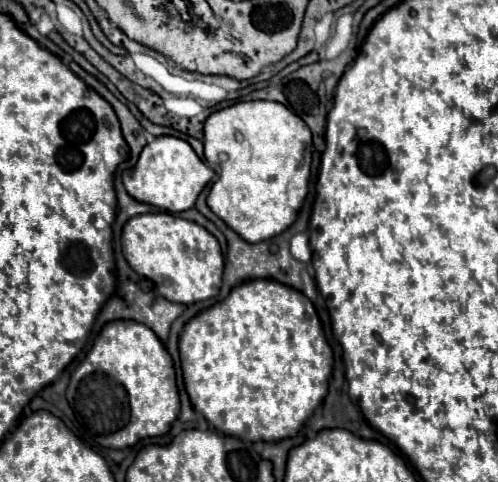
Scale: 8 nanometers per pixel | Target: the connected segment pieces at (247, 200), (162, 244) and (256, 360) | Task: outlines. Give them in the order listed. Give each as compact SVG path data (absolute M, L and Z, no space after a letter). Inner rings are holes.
M276 101L234 103L212 113L204 123L204 157L216 163L220 177L208 193L208 207L248 243L280 235L296 221L306 199L310 167L302 163L310 145L308 125Z
M146 213L132 217L122 231L122 251L130 267L150 279L154 289L168 301L192 305L218 295L222 285L224 257L214 235L198 223L170 213Z
M254 279L254 281L246 281L246 283L238 285L238 287L234 287L224 301L220 301L218 305L210 307L204 313L200 313L198 317L190 319L184 325L184 331L180 335L180 367L182 367L184 387L186 387L186 393L190 397L192 407L196 411L200 411L206 417L206 421L216 427L216 431L220 431L220 433L224 433L228 437L238 437L242 441L252 441L252 443L254 441L268 441L268 443L276 443L276 441L282 441L282 439L298 435L298 431L302 429L306 419L312 415L312 411L325 398L328 391L328 379L332 375L332 363L334 363L332 361L332 349L326 343L326 339L328 341L329 338L328 334L330 334L330 320L324 322L323 327L320 327L320 325L322 325L322 321L319 320L317 312L312 311L308 299L300 291L296 291L296 289L288 287L288 285L276 283L272 279Z

